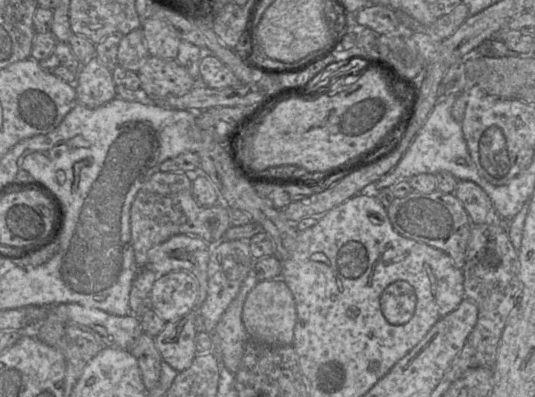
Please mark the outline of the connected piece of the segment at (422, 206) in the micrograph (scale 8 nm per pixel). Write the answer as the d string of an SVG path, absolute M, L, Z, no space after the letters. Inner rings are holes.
M413 190L403 198L395 198L387 208L387 214L398 234L443 251L450 256L457 268L463 269L473 224L462 203L453 193L439 190L421 193Z

